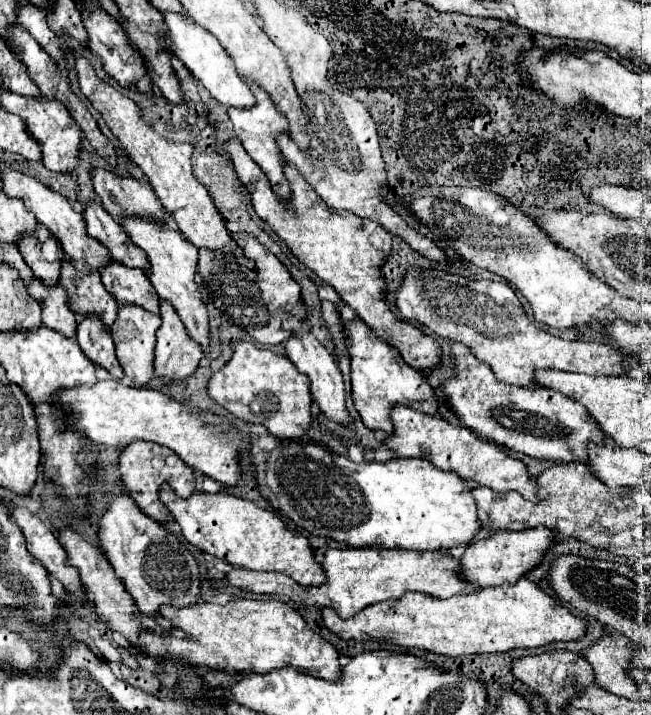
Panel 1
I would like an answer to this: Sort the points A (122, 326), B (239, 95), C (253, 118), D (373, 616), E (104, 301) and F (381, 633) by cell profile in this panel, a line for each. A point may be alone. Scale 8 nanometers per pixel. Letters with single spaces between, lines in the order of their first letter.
A
B
C
D F
E

